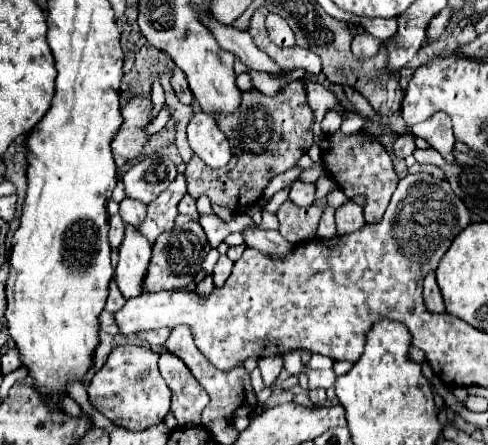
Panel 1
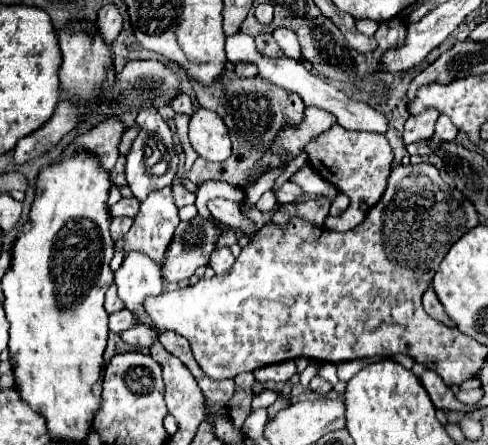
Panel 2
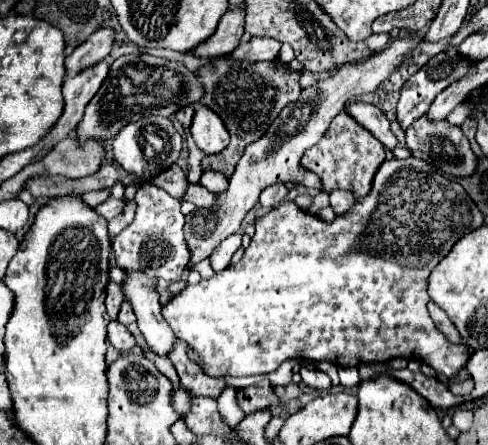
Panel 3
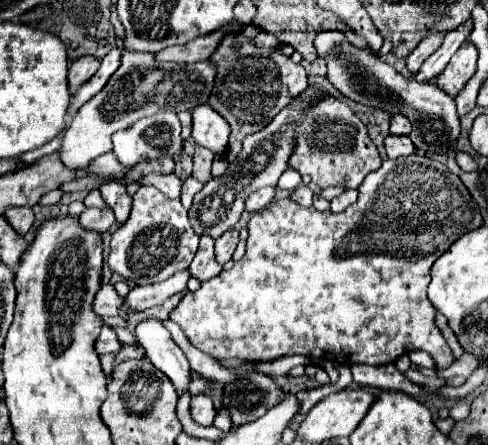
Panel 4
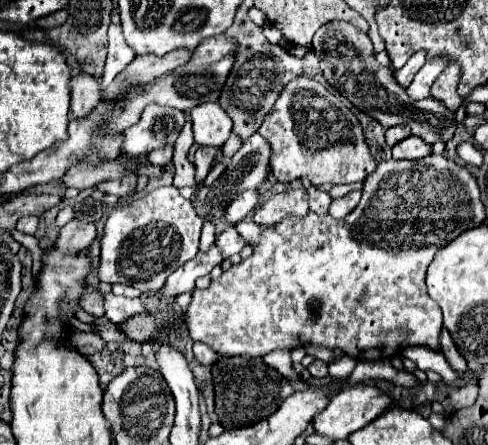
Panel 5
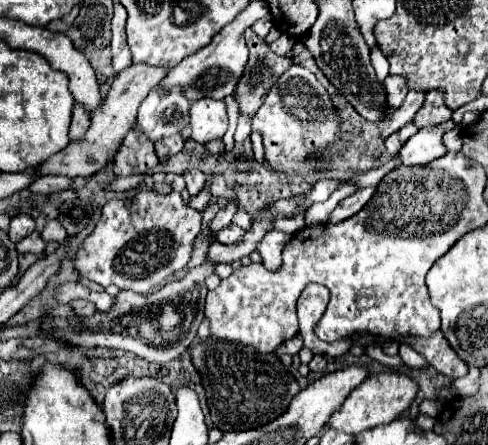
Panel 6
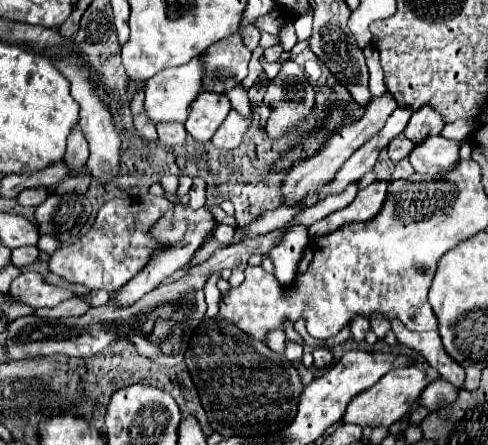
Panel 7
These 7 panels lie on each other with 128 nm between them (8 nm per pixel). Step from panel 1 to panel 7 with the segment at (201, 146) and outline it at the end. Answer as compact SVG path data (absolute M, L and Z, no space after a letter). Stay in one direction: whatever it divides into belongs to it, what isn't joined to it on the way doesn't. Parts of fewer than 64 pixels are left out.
M204 92L194 100L190 108L190 116L186 120L186 132L198 142L208 142L224 122L228 112L230 112L230 100L226 94Z

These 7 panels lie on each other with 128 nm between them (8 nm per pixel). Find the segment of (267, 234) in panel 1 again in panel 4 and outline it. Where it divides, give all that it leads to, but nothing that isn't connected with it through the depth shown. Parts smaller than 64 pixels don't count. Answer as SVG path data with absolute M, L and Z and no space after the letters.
M148 174L146 178L142 178L140 184L154 184L154 186L160 188L168 198L174 198L174 200L180 200L180 198L182 198L184 180L178 178L176 174Z

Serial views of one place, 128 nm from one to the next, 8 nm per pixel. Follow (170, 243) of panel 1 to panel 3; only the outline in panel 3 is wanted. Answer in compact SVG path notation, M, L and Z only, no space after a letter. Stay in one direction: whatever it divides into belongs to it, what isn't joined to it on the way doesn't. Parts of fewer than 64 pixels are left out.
M406 32L404 36L390 40L390 46L386 50L372 54L368 60L364 60L360 64L346 64L334 76L322 78L316 82L316 86L302 90L300 100L288 104L276 118L274 126L270 126L268 132L258 142L254 142L246 148L244 156L240 158L240 162L236 166L236 172L228 178L228 182L230 182L228 190L224 194L216 194L216 198L218 198L216 210L214 208L198 208L186 216L184 234L188 238L188 248L192 252L192 260L190 260L188 268L206 260L224 238L232 236L242 226L244 216L256 206L258 196L266 186L276 184L276 182L294 180L308 188L322 190L320 178L300 166L300 158L302 158L304 150L312 148L324 136L330 120L336 118L344 110L344 106L350 98L356 98L366 92L374 92L380 82L390 78L394 72L398 72L402 68L404 62L408 62L412 58L412 54L420 48L422 42L424 42L422 34Z

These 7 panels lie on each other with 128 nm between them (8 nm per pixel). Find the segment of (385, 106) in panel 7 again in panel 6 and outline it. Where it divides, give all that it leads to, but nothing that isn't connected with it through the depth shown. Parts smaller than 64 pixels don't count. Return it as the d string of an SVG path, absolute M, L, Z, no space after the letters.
M388 76L384 80L384 86L386 86L386 94L388 94L388 112L394 112L402 102L404 102L404 96L408 92L408 82L404 80L404 76Z

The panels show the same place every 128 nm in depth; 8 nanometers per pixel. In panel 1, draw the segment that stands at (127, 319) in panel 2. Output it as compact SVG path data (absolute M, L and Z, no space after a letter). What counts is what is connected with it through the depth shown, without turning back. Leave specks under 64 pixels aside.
M102 312L100 314L100 330L106 334L118 334L118 328L114 324L114 318L110 312Z

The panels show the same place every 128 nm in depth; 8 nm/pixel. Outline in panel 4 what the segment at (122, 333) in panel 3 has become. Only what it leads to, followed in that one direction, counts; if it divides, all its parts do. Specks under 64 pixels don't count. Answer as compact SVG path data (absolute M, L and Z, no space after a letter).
M106 324L106 326L102 328L102 332L100 332L100 336L98 336L96 350L98 350L100 354L106 354L106 352L118 352L120 348L122 348L122 342L118 340L114 328Z

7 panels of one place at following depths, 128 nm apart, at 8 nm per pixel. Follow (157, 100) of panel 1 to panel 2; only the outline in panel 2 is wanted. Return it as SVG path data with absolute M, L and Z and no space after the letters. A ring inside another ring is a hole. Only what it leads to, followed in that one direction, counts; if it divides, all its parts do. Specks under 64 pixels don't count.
M142 108L136 122L140 124L140 134L138 138L134 140L130 152L128 152L128 162L126 162L126 182L134 194L136 200L144 200L148 196L148 192L156 192L160 188L166 188L172 184L176 172L178 172L178 154L176 154L176 148L174 148L174 142L172 142L172 132L168 128L168 124L162 120L162 116L158 114L156 108ZM160 162L166 162L166 172L156 176L152 172L152 166L160 164Z

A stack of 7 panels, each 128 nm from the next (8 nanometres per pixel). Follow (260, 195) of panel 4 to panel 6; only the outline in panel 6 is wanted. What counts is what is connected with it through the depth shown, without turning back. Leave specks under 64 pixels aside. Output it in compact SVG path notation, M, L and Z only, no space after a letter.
M228 200L228 202L226 202L226 206L224 206L224 208L220 208L220 210L218 210L218 214L214 216L214 220L210 222L212 232L218 232L218 230L222 230L222 228L230 226L230 222L232 222L232 218L234 218L236 210L238 210L236 200Z

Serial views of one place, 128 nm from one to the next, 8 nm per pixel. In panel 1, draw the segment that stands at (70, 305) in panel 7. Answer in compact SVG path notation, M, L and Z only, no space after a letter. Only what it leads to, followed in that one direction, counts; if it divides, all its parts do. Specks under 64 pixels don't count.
M112 280L112 282L110 282L110 296L108 296L108 302L106 302L106 308L104 308L104 310L108 310L108 312L118 312L124 304L126 304L126 300L124 300L124 296L120 296L120 288L118 288L118 284Z

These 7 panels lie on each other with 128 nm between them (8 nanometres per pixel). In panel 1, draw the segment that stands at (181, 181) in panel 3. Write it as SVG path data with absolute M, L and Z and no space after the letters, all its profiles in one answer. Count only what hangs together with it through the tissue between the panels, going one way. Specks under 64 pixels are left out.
M184 196L182 198L182 202L178 204L178 212L180 214L184 214L184 216L190 216L190 220L192 222L198 222L200 220L200 214L198 214L198 210L196 210L196 200L192 198L192 196Z

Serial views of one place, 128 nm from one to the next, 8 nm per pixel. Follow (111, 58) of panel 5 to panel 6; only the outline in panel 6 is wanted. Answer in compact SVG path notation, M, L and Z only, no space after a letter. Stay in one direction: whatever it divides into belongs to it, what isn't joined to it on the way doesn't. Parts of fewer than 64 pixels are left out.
M114 4L114 18L112 18L112 68L114 72L120 72L132 64L132 54L126 44L126 34L124 34L124 24L126 24L126 10L122 4Z

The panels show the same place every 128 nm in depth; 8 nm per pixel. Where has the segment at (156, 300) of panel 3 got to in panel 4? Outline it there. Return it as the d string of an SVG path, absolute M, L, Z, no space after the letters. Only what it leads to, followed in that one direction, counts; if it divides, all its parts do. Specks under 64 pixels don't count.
M154 316L142 320L136 326L134 336L138 344L146 350L148 360L172 380L176 392L186 392L190 382L190 364L182 348L172 340L172 334L162 324L162 320Z

